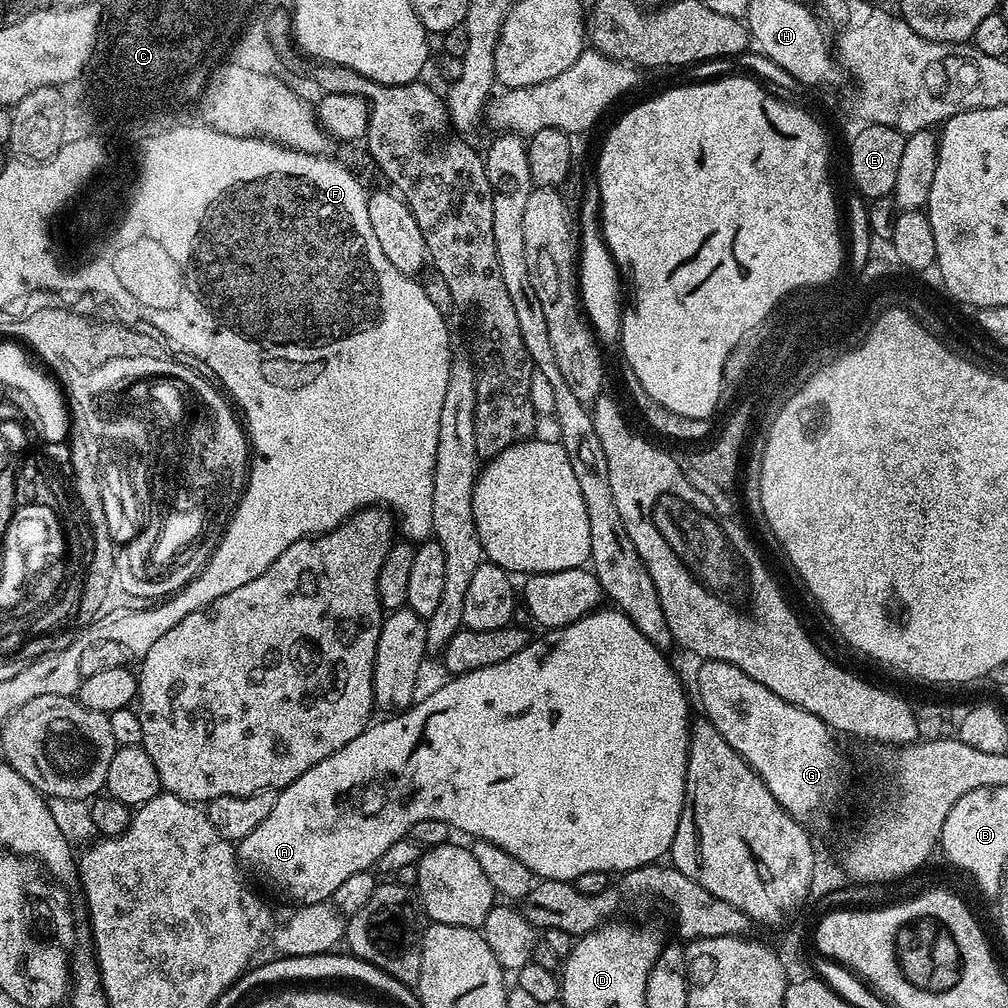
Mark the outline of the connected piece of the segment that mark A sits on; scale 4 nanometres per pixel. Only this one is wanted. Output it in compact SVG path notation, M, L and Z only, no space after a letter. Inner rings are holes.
M612 606L601 607L589 616L578 618L573 624L545 631L543 635L544 637L541 640L536 640L536 638L529 639L527 646L522 650L518 650L518 654L514 654L514 658L506 658L506 662L494 662L494 666L486 666L482 670L461 672L453 675L451 678L448 678L452 680L446 681L441 688L434 689L425 700L423 698L417 699L411 708L401 711L399 714L389 715L387 717L389 720L384 720L381 724L376 724L377 722L369 723L364 732L358 734L358 738L354 738L354 742L350 742L342 750L330 754L330 758L322 758L322 762L318 762L318 766L310 766L310 770L306 770L306 774L302 774L302 778L294 778L294 782L290 782L285 788L279 789L270 814L266 814L266 818L262 818L262 822L258 826L254 826L254 830L250 830L250 834L245 840L239 841L238 859L241 865L249 873L252 871L258 879L268 879L274 887L281 888L290 899L297 900L295 902L297 905L323 904L335 897L338 886L342 886L342 882L346 882L346 878L350 878L350 874L367 872L373 866L376 866L379 859L382 858L382 854L386 850L389 850L390 846L394 845L394 842L407 837L411 833L413 826L423 820L446 822L457 833L465 832L468 838L486 840L502 846L502 850L506 850L508 854L514 854L514 858L518 858L518 862L524 863L525 866L530 866L530 870L540 880L567 880L575 882L578 874L590 874L590 870L602 870L609 874L623 874L635 868L646 866L647 864L655 864L663 861L669 855L672 843L674 842L674 834L678 830L678 818L684 809L684 783L686 782L686 766L688 765L690 715L688 716L688 696L684 693L684 684L680 681L679 674L672 669L671 662L664 657L667 655L661 649L656 648L654 642L650 642L650 638L646 638L641 634L638 626L634 626L634 622L630 622L630 618L626 618L624 612Z

